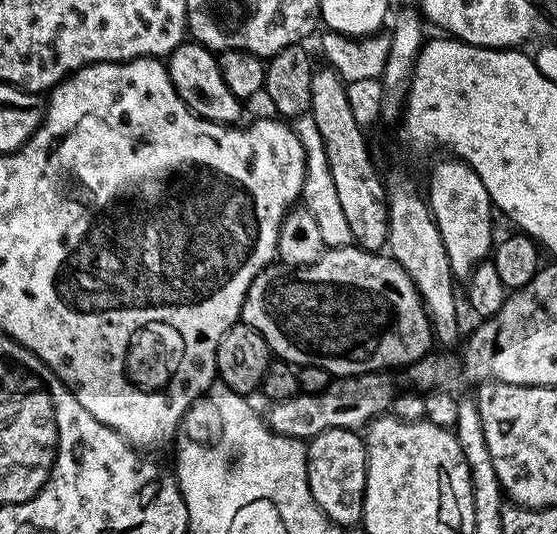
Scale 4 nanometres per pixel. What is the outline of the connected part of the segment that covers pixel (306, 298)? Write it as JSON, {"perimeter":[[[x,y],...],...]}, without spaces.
{"perimeter":[[[356,244],[344,245],[341,249],[326,248],[318,261],[304,265],[302,269],[280,263],[268,265],[247,291],[241,321],[259,331],[280,360],[297,367],[314,365],[325,368],[337,379],[414,365],[435,345],[435,334],[425,304],[407,271],[403,271],[392,256]]]}

